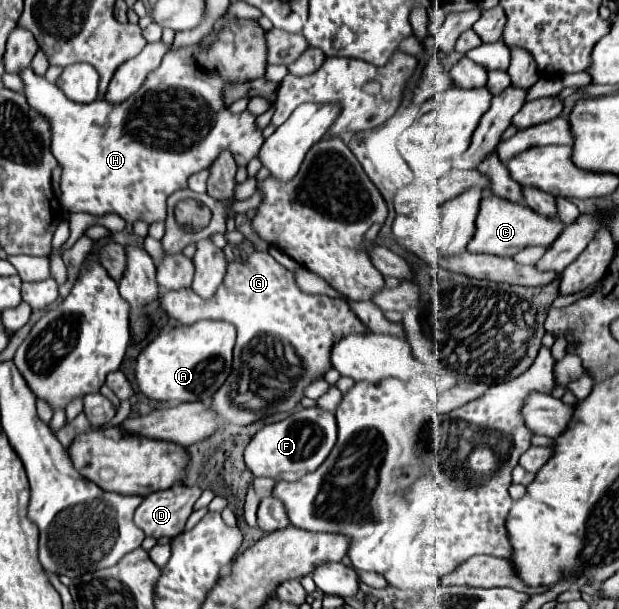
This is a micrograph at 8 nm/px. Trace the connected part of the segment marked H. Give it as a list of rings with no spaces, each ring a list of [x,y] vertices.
[[[228,20],[218,40],[210,48],[198,44],[168,52],[162,64],[148,76],[146,84],[130,96],[124,104],[112,106],[106,100],[96,100],[90,104],[76,104],[66,98],[66,94],[44,76],[28,68],[16,72],[24,82],[22,94],[26,96],[30,108],[50,122],[52,130],[52,154],[62,166],[62,194],[60,204],[68,212],[88,212],[92,216],[102,216],[114,212],[126,222],[144,220],[148,224],[166,218],[166,198],[186,188],[186,180],[204,168],[208,168],[218,154],[230,146],[238,166],[246,166],[264,144],[262,132],[256,128],[250,112],[230,114],[222,102],[222,88],[226,82],[254,80],[264,74],[266,68],[266,40],[264,30],[256,20]]]

